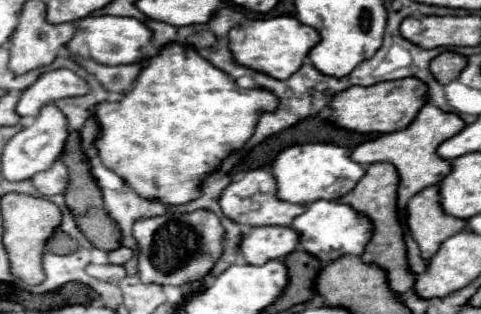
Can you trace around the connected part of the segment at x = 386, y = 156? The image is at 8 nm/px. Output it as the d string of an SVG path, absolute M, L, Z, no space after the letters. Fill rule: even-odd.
M426 103L416 119L402 131L396 131L396 133L388 133L388 135L380 135L376 139L370 139L370 141L364 141L362 145L358 145L354 151L352 151L352 159L358 161L360 165L370 165L370 163L376 163L376 161L386 161L386 163L392 163L398 171L398 191L396 191L396 205L398 207L406 207L406 201L430 187L430 185L438 185L438 181L442 181L442 177L446 177L446 173L450 173L450 165L448 161L440 159L436 155L436 149L442 141L450 139L452 135L460 133L464 127L464 121L456 115L456 113L444 113L440 111L436 105L430 105Z

